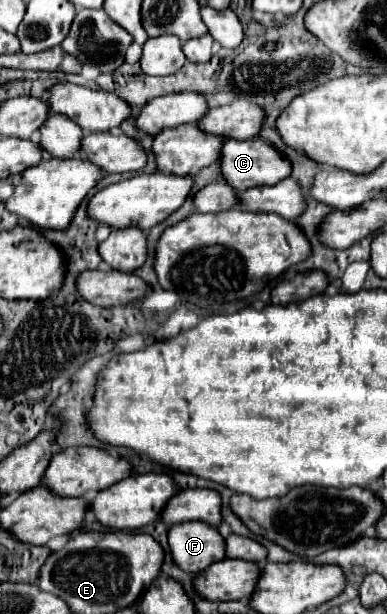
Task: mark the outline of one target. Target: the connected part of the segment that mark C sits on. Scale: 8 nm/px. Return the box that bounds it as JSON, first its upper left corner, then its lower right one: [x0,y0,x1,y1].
[220,138,292,192]

